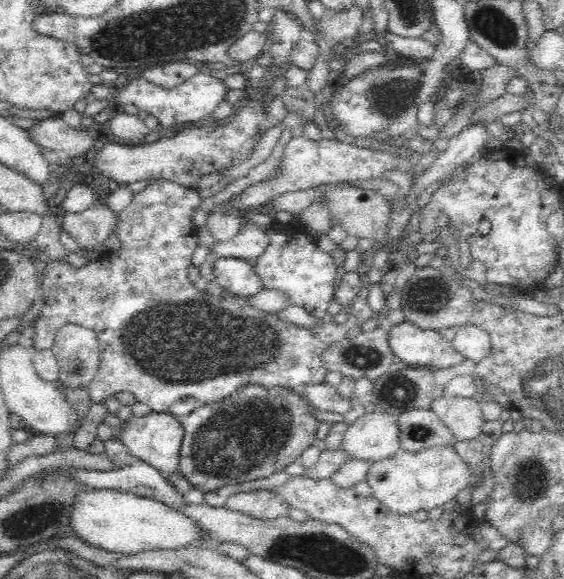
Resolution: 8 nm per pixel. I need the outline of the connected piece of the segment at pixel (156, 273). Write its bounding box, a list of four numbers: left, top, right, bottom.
[32,179,376,413]

